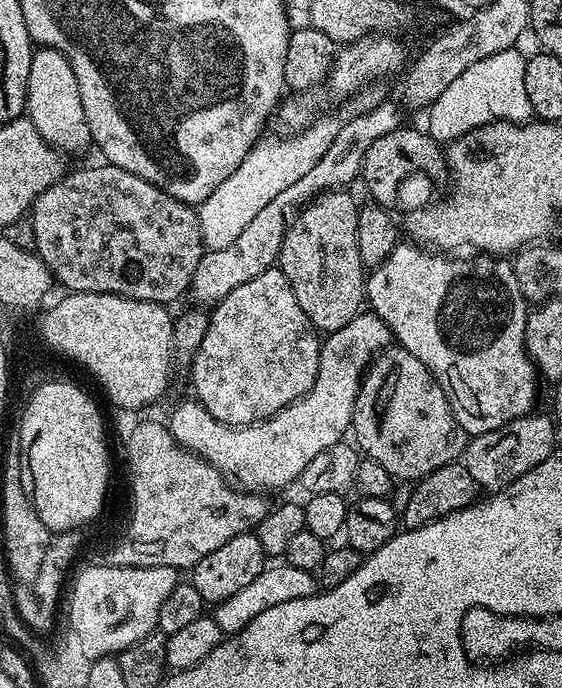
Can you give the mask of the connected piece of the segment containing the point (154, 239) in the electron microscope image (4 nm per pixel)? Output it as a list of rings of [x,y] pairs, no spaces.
[[[100,162],[97,168],[71,172],[42,190],[30,209],[36,252],[44,259],[45,266],[59,283],[61,280],[65,284],[68,292],[105,292],[172,306],[183,292],[185,295],[192,271],[206,251],[200,240],[197,209],[146,182],[146,178],[138,178],[138,174],[107,162]]]

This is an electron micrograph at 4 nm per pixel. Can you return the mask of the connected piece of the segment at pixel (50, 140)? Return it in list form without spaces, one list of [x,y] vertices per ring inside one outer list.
[[[37,47],[33,51],[28,79],[26,116],[32,121],[38,134],[42,134],[45,142],[61,153],[80,152],[84,147],[92,144],[90,126],[82,110],[78,78],[74,78],[74,70],[70,62],[58,50]]]

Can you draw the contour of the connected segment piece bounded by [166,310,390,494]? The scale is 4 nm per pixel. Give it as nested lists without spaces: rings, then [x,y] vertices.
[[[371,310],[361,311],[359,316],[346,322],[342,330],[323,337],[314,386],[310,386],[308,393],[288,408],[278,410],[278,414],[256,424],[229,426],[215,420],[199,400],[189,398],[173,410],[172,417],[166,420],[166,427],[181,448],[214,465],[221,476],[243,491],[264,494],[267,488],[295,485],[302,470],[306,470],[317,454],[330,450],[330,446],[341,443],[349,435],[360,382],[368,371],[368,365],[389,344],[386,322]]]

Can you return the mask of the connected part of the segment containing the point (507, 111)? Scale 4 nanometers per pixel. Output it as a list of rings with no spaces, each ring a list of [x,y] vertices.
[[[519,47],[490,54],[482,62],[474,62],[442,90],[442,94],[427,109],[426,131],[437,142],[457,140],[475,128],[492,124],[495,120],[508,120],[512,124],[523,124],[533,119],[530,98],[526,98],[526,56]]]

